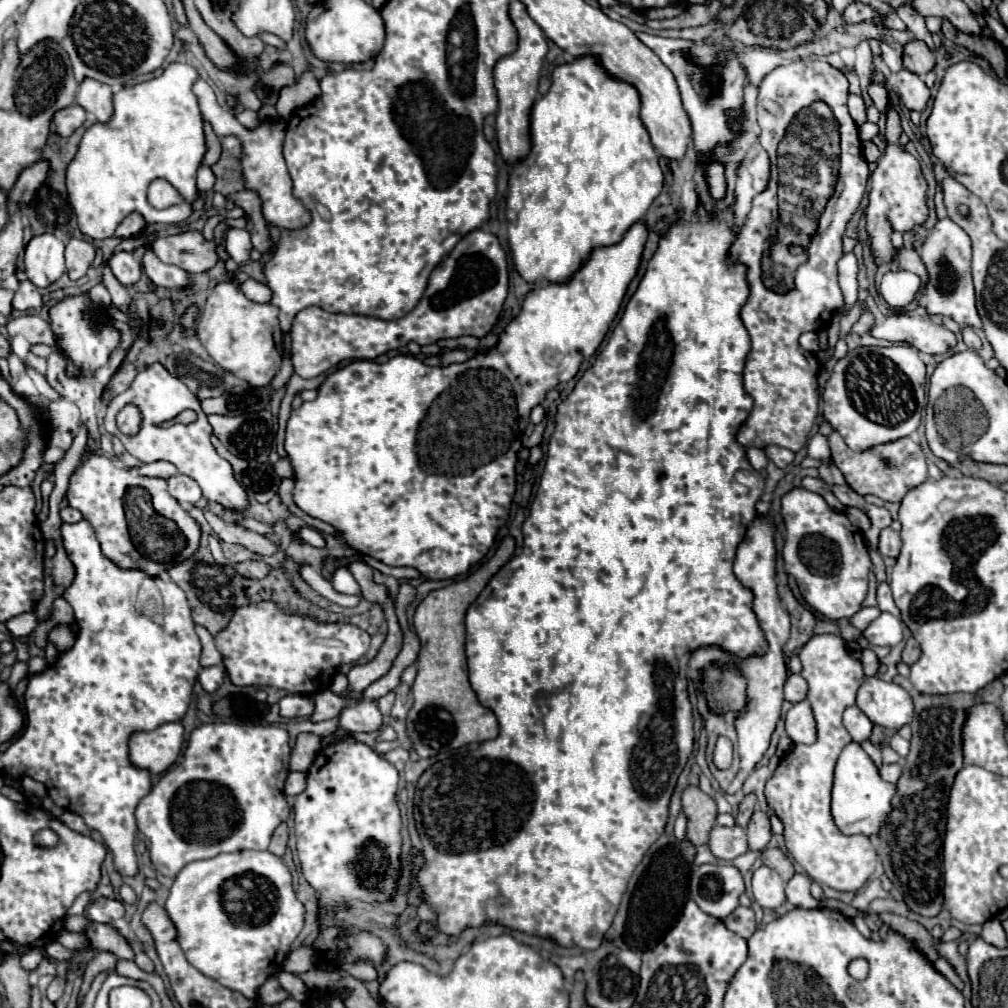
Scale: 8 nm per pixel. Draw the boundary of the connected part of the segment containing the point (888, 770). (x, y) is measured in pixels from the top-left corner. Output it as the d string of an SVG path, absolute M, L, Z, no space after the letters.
M882 764L880 774L886 782L898 782L898 778L902 774L902 764Z

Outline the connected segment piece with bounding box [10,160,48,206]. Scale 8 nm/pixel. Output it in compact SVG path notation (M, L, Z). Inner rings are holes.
M40 160L40 162L36 162L34 166L26 168L26 170L18 176L18 182L16 182L16 186L12 188L12 192L10 192L10 204L12 204L12 206L14 206L14 204L18 204L18 206L28 204L28 202L34 198L36 190L42 186L42 182L44 182L44 178L46 178L46 172L48 172L48 162L46 162L46 160Z

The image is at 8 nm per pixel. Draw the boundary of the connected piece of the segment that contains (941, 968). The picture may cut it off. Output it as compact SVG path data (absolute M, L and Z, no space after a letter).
M942 960L942 962L934 962L934 966L936 966L936 970L938 972L942 972L956 988L964 988L964 982L960 980L960 976L956 974L956 970L952 968L952 964L948 962L948 960Z

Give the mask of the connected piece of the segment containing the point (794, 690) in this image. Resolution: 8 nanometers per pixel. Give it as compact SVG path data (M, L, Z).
M790 674L786 678L786 684L784 684L784 698L792 704L800 702L806 698L806 692L808 692L808 684L806 680L800 676L800 674Z

